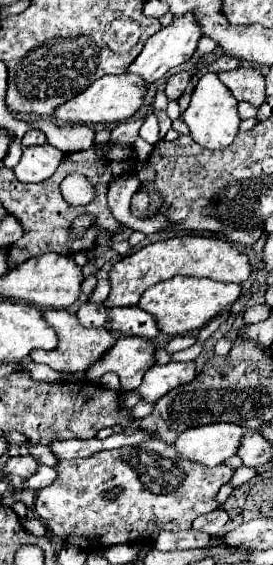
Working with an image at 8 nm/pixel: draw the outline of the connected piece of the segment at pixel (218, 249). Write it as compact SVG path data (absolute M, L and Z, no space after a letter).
M185 235L173 237L165 241L151 243L137 253L123 257L117 261L109 271L111 293L103 305L107 307L135 307L139 297L159 281L171 279L175 275L195 275L195 277L209 277L213 281L225 283L243 283L251 273L251 265L243 253L239 253L231 243L225 239L201 237L201 235Z

